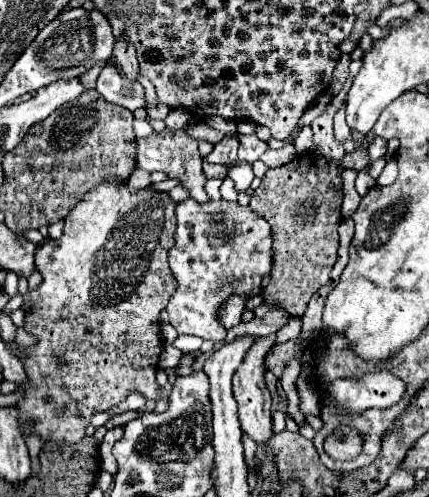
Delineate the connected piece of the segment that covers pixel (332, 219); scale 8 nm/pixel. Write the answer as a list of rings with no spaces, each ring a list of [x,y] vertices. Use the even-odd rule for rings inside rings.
[[[354,148],[342,162],[328,160],[320,154],[306,152],[312,164],[298,164],[298,156],[280,168],[270,168],[262,178],[262,184],[254,190],[250,208],[266,218],[274,232],[274,268],[268,288],[262,292],[264,302],[276,302],[284,306],[292,316],[302,316],[308,300],[328,284],[330,270],[338,260],[338,226],[342,220],[342,168],[359,171],[368,164],[368,152]]]

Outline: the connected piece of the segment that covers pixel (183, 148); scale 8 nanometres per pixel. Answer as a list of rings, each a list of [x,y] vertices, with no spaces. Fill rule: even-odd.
[[[164,130],[162,134],[152,134],[148,138],[138,140],[138,154],[136,154],[136,162],[138,168],[146,168],[148,172],[152,170],[162,170],[166,172],[166,176],[172,180],[180,180],[180,186],[184,186],[190,194],[190,198],[198,200],[198,202],[206,202],[210,200],[204,184],[206,184],[206,176],[202,176],[202,158],[198,154],[198,142],[192,140],[184,130]]]

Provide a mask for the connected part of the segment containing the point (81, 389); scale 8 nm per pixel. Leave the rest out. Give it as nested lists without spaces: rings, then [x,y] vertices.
[[[106,180],[104,184],[100,184],[94,192],[88,192],[86,194],[86,200],[82,200],[82,204],[78,204],[76,208],[74,208],[74,212],[70,212],[66,218],[64,218],[64,234],[56,240],[58,244],[46,244],[46,246],[42,246],[42,248],[38,248],[38,252],[36,252],[36,270],[42,274],[42,284],[36,288],[36,290],[28,290],[28,294],[30,294],[30,310],[26,312],[26,318],[24,318],[24,330],[28,332],[28,334],[32,334],[32,336],[36,336],[38,338],[38,342],[34,344],[34,346],[18,346],[18,344],[14,344],[14,342],[8,342],[6,344],[6,348],[14,354],[14,356],[20,356],[20,354],[24,354],[24,358],[22,358],[22,364],[24,364],[24,370],[26,370],[26,384],[22,386],[24,390],[22,390],[22,398],[14,404],[14,408],[18,410],[18,428],[20,428],[20,432],[22,432],[22,436],[24,438],[28,438],[26,436],[26,424],[30,426],[30,430],[34,432],[34,434],[38,434],[40,438],[42,438],[42,442],[44,444],[50,444],[50,442],[58,442],[58,444],[76,444],[76,442],[80,442],[82,438],[84,438],[84,428],[90,424],[90,418],[92,418],[92,414],[96,414],[96,412],[108,412],[108,410],[112,410],[112,408],[116,408],[122,400],[126,400],[128,398],[128,394],[132,392],[132,390],[136,390],[136,392],[140,392],[146,400],[158,400],[160,398],[160,394],[162,394],[162,388],[158,386],[158,382],[156,382],[156,368],[158,368],[158,358],[160,358],[160,354],[162,354],[162,350],[164,350],[164,342],[162,342],[162,332],[160,332],[160,312],[166,308],[166,304],[168,304],[168,300],[170,300],[170,296],[174,294],[174,290],[178,288],[178,280],[174,278],[174,274],[170,272],[170,266],[168,266],[168,248],[172,248],[174,246],[174,232],[176,232],[176,220],[174,220],[174,204],[176,202],[172,202],[170,198],[168,198],[168,194],[166,192],[154,192],[154,190],[138,190],[138,192],[130,192],[130,190],[126,190],[124,188],[124,184],[122,182],[114,182],[114,180]]]

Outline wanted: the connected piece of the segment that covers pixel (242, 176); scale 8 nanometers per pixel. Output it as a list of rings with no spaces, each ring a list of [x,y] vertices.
[[[238,164],[238,166],[232,166],[232,170],[228,172],[228,176],[234,180],[238,192],[246,192],[246,190],[250,188],[252,178],[254,178],[250,164]]]

